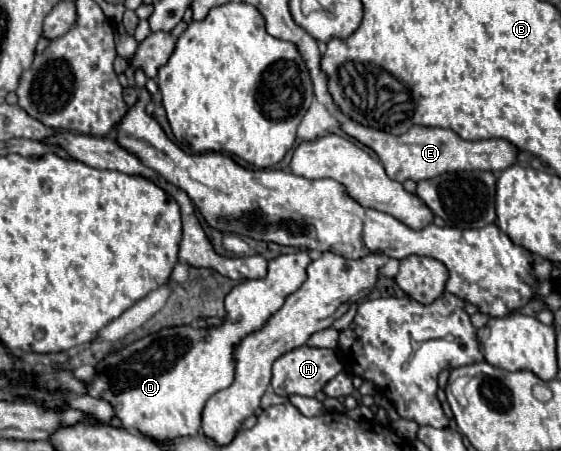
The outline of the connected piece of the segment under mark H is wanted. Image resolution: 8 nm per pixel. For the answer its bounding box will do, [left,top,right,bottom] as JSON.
[271,347,343,397]

